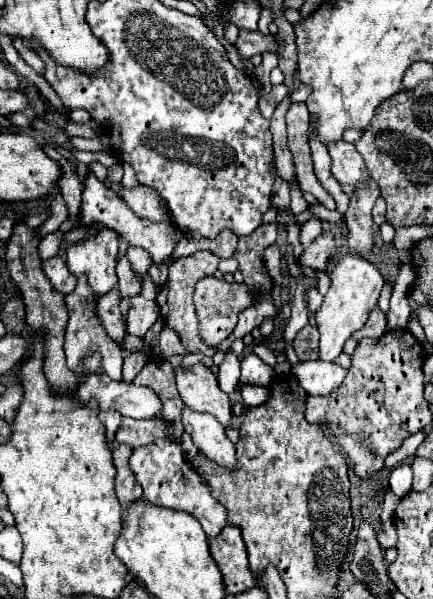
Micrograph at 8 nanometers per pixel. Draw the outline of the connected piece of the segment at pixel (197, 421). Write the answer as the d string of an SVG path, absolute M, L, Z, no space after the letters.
M184 408L182 424L208 460L216 462L222 468L236 468L236 448L226 438L222 424L212 414L192 412L190 408Z

